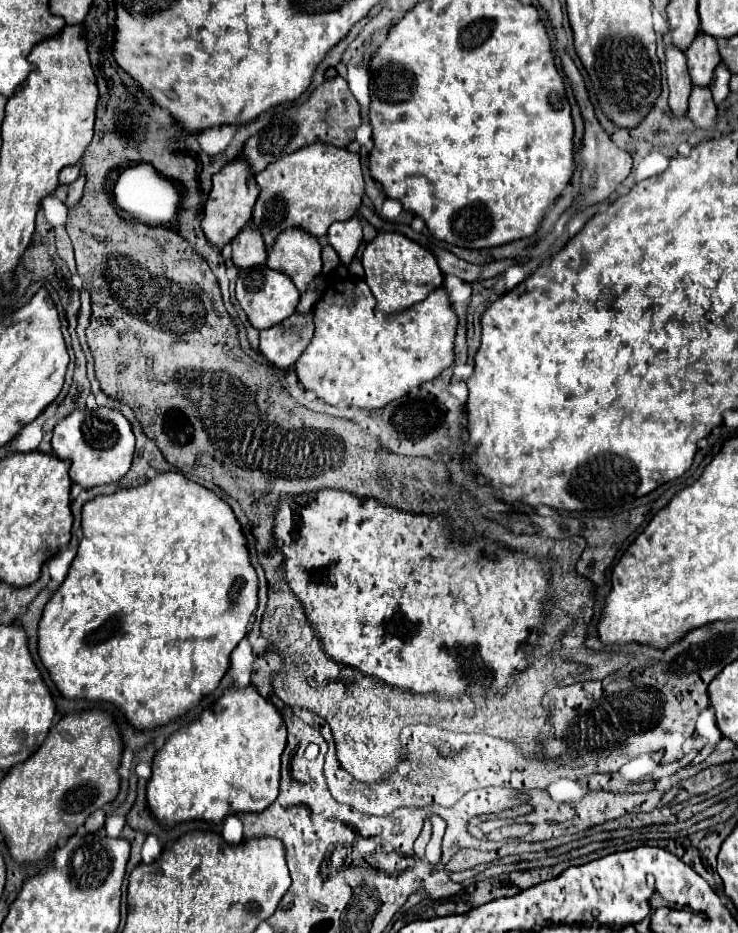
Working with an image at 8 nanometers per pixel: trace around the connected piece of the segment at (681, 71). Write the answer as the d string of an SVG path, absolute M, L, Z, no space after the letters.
M667 45L665 49L665 67L667 67L667 85L669 85L669 107L673 115L687 113L687 99L691 95L691 77L687 73L687 59L683 51L675 45Z

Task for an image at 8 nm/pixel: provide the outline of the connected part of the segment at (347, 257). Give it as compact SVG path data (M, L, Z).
M357 217L343 221L343 223L333 223L327 233L327 243L337 251L341 263L345 265L351 263L355 251L361 245L361 239L363 239L361 223Z

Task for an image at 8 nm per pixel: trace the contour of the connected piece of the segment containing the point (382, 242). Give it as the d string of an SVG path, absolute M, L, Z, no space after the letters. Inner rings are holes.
M381 231L371 243L367 243L361 263L365 269L365 281L377 299L377 307L385 313L409 309L443 285L443 273L437 259L427 249L395 231Z

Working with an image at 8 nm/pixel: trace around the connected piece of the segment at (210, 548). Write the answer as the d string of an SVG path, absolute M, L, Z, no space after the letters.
M177 471L157 473L147 483L119 489L111 495L99 495L83 505L83 539L79 543L79 551L71 563L69 575L63 585L53 593L49 603L45 605L41 623L39 623L39 657L47 667L51 679L55 681L57 689L67 699L91 699L91 701L109 701L121 707L125 717L135 729L151 729L157 725L165 725L191 707L195 707L203 695L209 695L217 689L221 677L229 669L229 655L233 647L247 635L247 625L257 609L257 573L251 565L247 537L237 521L233 509L213 491L201 487L185 479Z

